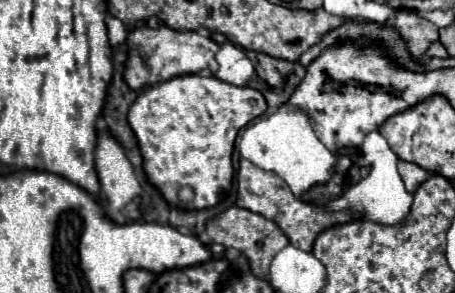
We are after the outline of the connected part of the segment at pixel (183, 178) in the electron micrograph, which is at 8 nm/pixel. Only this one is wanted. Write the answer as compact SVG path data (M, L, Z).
M175 77L141 93L129 109L129 125L137 135L143 171L171 207L179 207L177 189L191 187L195 199L185 209L209 209L233 185L233 143L241 127L267 109L265 97L253 87L237 87L217 77Z

